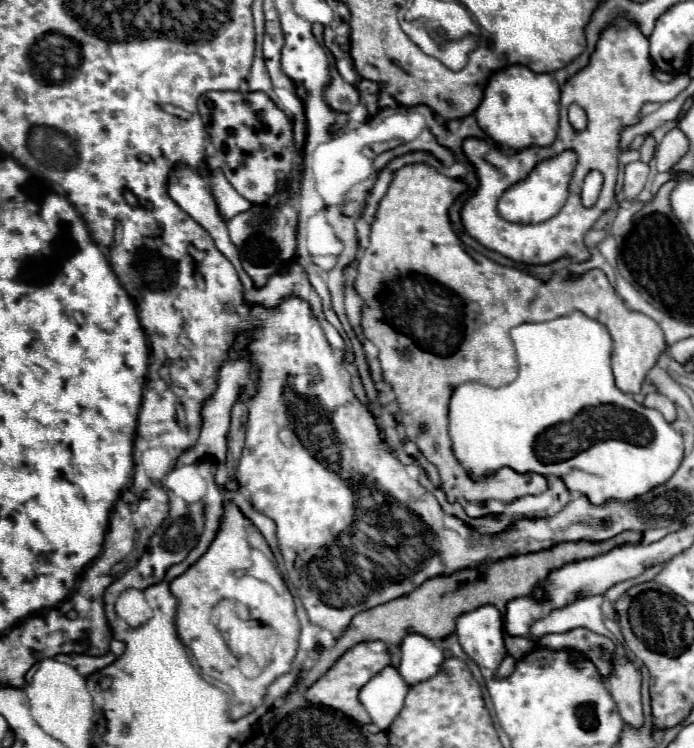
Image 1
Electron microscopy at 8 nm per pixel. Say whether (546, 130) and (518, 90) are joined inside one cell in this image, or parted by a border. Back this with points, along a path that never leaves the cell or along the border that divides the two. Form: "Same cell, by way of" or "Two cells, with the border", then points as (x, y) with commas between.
Same cell, by way of (542, 124)

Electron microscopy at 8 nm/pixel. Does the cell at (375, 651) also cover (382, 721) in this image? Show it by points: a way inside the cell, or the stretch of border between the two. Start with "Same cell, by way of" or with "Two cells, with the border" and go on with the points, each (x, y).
Two cells, with the border (371, 718), (357, 699), (359, 691), (364, 687), (364, 684), (369, 682), (372, 674), (378, 673), (380, 670), (384, 670), (384, 668), (391, 665)

